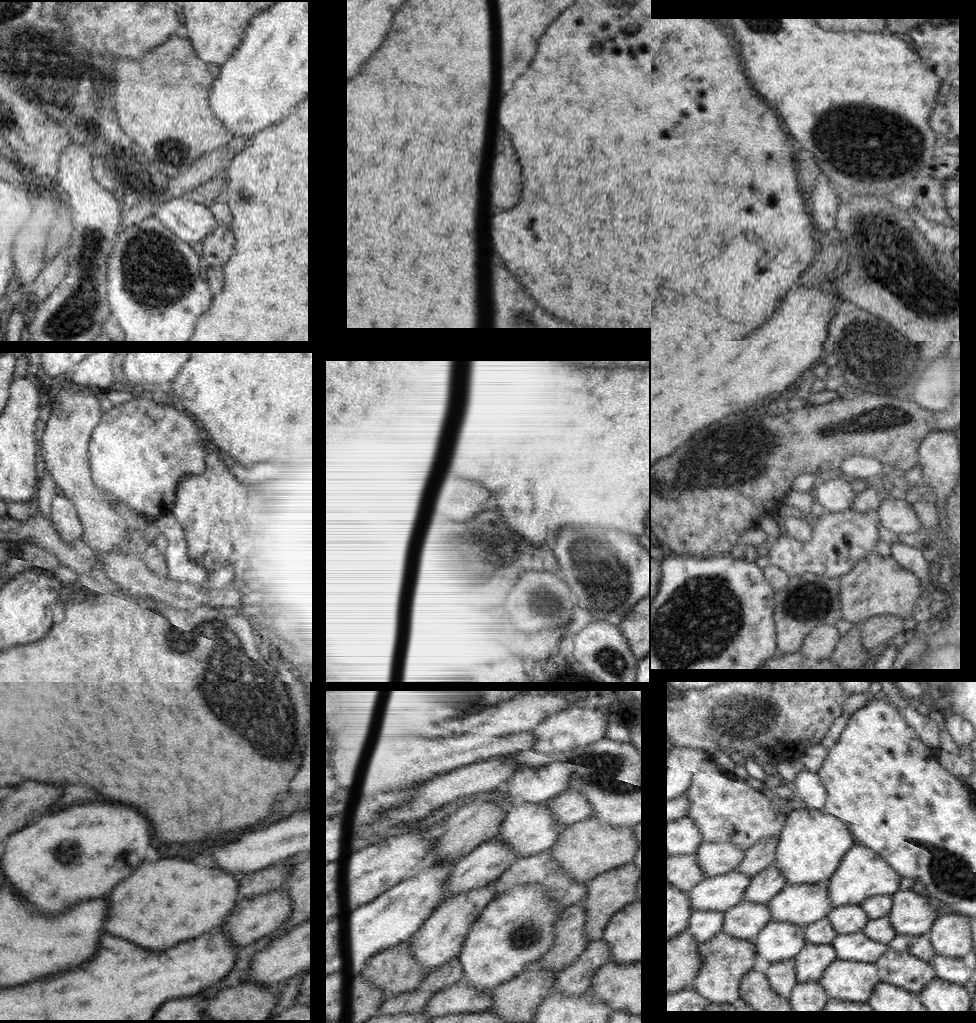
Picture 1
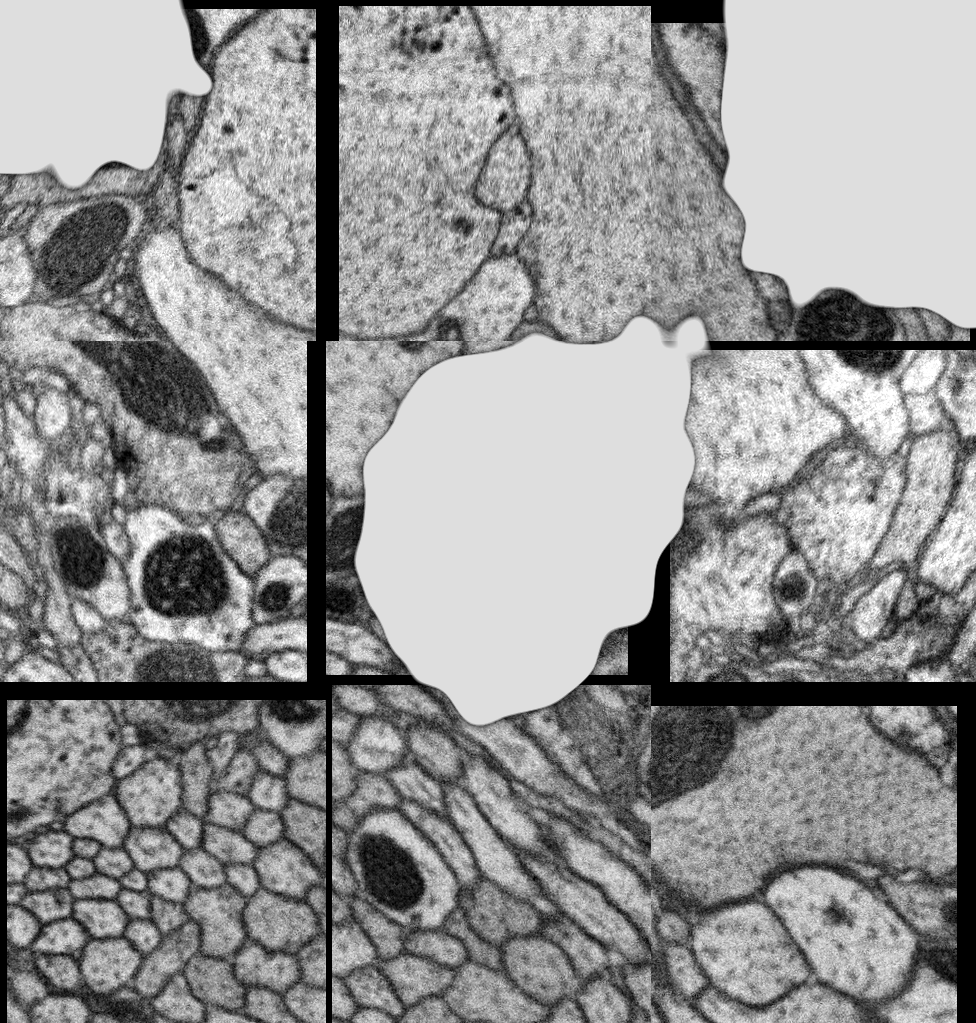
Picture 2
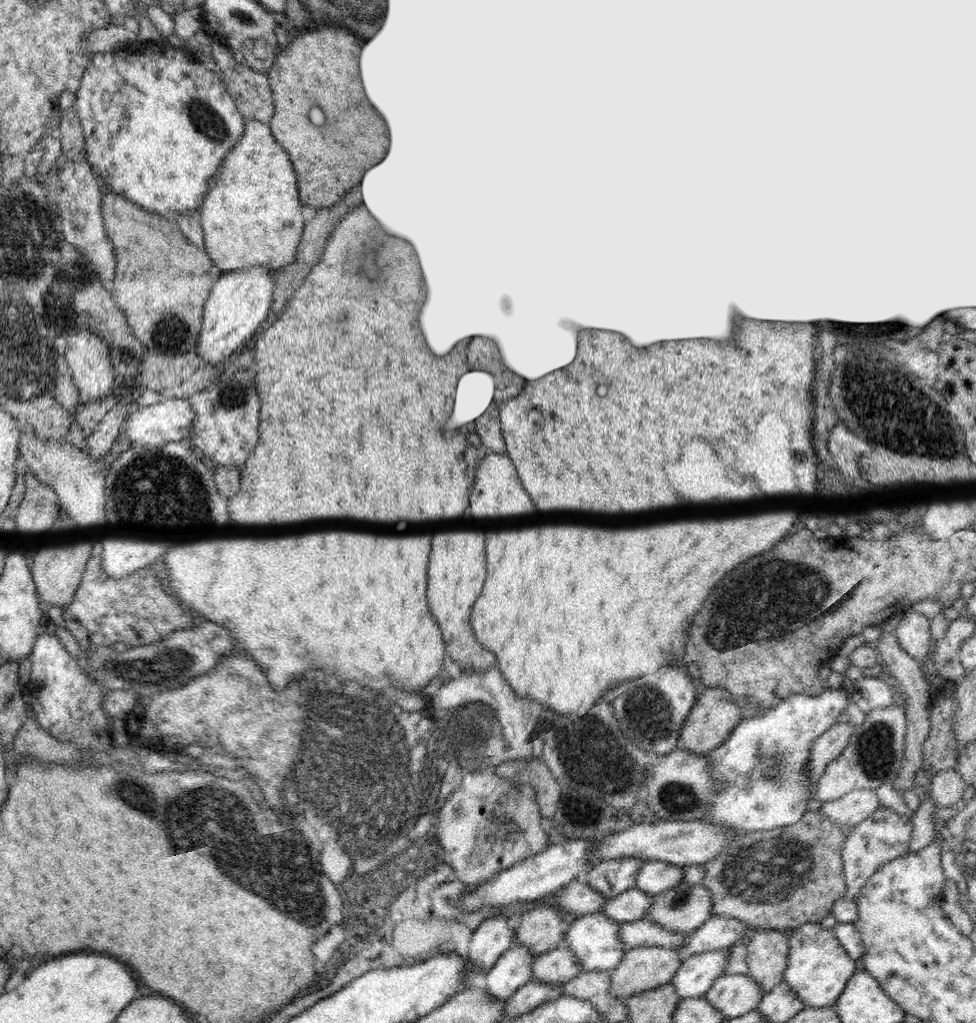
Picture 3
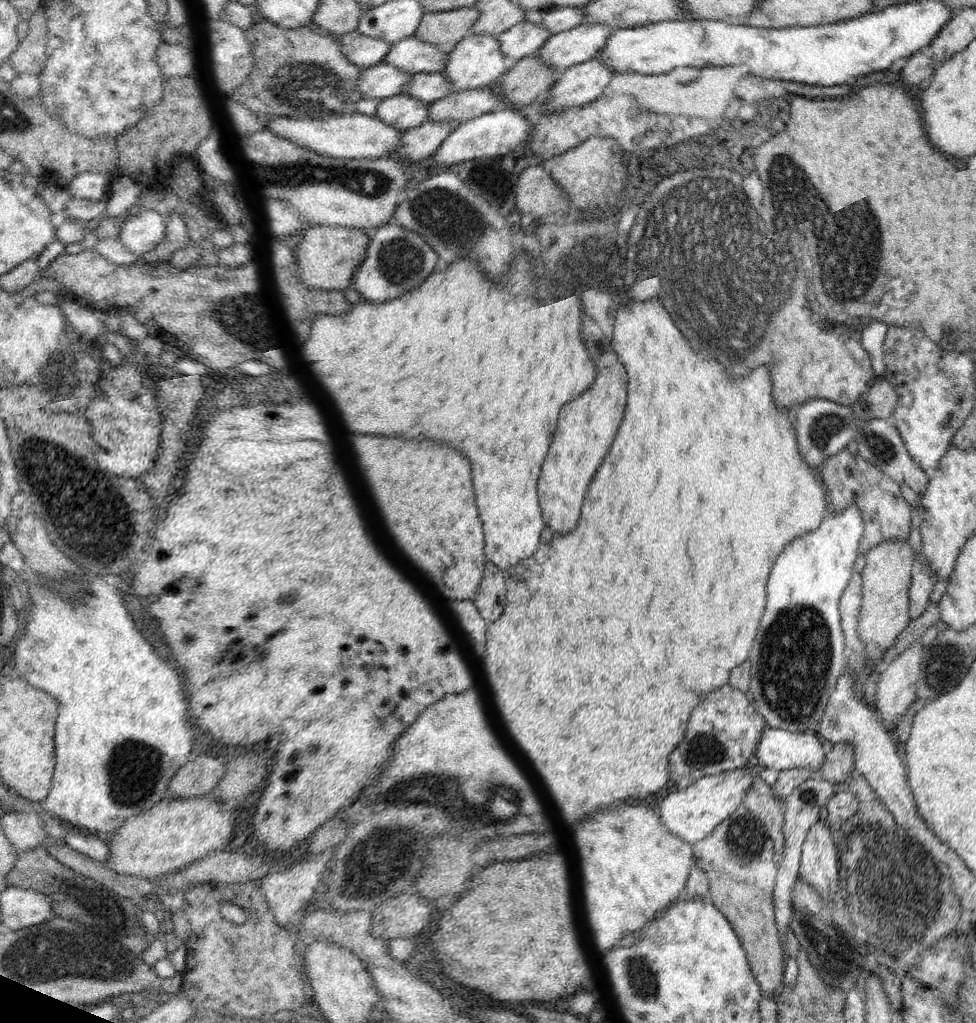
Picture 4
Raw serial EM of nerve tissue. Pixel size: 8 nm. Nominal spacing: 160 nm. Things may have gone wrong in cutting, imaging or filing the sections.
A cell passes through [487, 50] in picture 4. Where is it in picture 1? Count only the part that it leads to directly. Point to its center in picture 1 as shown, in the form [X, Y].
[530, 830]

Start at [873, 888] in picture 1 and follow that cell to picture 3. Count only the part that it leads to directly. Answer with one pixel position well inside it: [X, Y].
[864, 1004]

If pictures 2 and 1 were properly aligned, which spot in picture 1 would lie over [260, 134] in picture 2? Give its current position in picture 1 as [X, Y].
[723, 206]

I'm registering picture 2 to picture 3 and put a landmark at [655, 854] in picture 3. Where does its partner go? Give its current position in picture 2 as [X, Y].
[275, 647]

